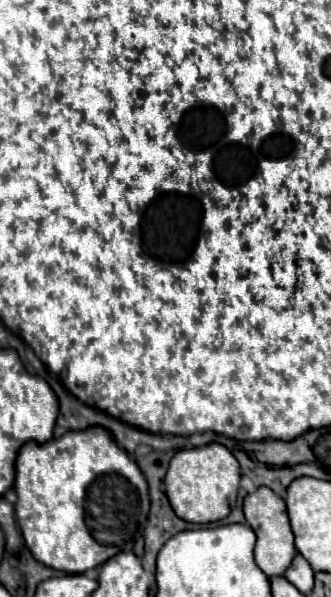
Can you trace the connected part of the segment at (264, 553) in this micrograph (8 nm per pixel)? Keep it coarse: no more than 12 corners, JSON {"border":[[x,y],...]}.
{"border":[[268,487],[244,499],[258,567],[280,577],[296,555],[284,499]]}

